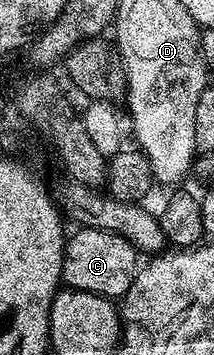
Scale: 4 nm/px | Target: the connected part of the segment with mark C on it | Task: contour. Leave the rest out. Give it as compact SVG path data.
M83 227L81 229L75 230L75 235L72 234L66 240L66 246L62 252L62 283L65 284L67 288L73 289L75 291L87 291L88 293L92 293L93 295L104 295L107 297L121 297L125 295L126 291L132 285L132 281L134 280L136 274L136 268L140 263L140 255L139 252L135 251L134 247L131 243L127 241L124 237L120 237L116 233L112 233L111 231L101 231L100 229L96 229L95 227Z

